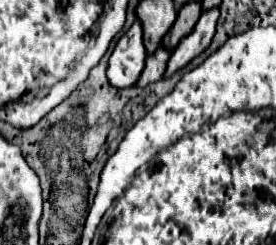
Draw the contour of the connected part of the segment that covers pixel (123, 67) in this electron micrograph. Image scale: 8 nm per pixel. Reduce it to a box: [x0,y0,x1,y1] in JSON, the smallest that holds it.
[107,23,147,87]

